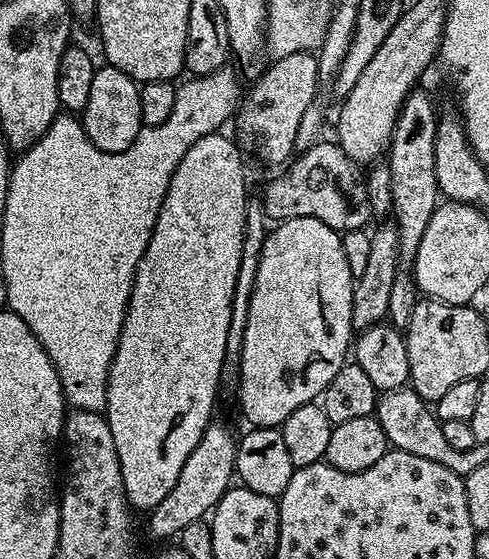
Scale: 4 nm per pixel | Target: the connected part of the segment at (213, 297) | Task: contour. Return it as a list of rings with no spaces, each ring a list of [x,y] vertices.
[[[224,132],[202,136],[202,140],[198,140],[198,144],[194,144],[194,148],[190,148],[190,152],[186,152],[186,156],[182,156],[178,168],[174,168],[174,176],[170,180],[170,188],[166,188],[166,196],[162,200],[162,208],[158,212],[158,220],[154,224],[154,232],[150,236],[150,244],[146,244],[146,252],[136,269],[136,278],[132,281],[132,295],[128,301],[128,311],[124,317],[122,332],[118,336],[118,348],[114,352],[114,360],[110,364],[110,376],[108,377],[108,387],[106,388],[106,417],[110,424],[110,436],[114,436],[114,448],[118,452],[118,464],[122,468],[122,484],[128,497],[128,505],[137,511],[140,509],[144,510],[143,512],[151,512],[158,504],[158,500],[162,500],[162,496],[166,496],[166,492],[170,492],[170,488],[174,488],[174,480],[178,480],[178,472],[182,472],[182,464],[186,464],[186,456],[190,456],[190,452],[194,452],[194,444],[198,444],[198,440],[202,440],[202,432],[214,418],[212,409],[216,406],[216,390],[219,391],[221,389],[220,373],[222,372],[222,360],[226,356],[226,336],[230,332],[230,308],[232,307],[234,288],[238,280],[238,264],[242,264],[242,244],[244,243],[246,212],[248,211],[248,199],[250,197],[250,191],[244,187],[244,162],[240,159],[240,154],[242,155],[241,147],[231,137],[229,138],[224,135]]]

